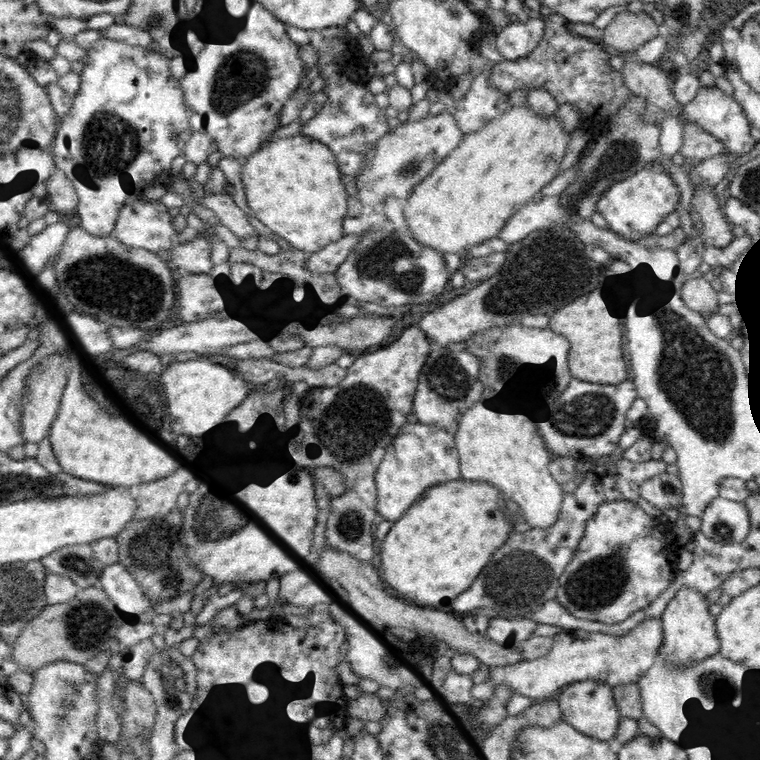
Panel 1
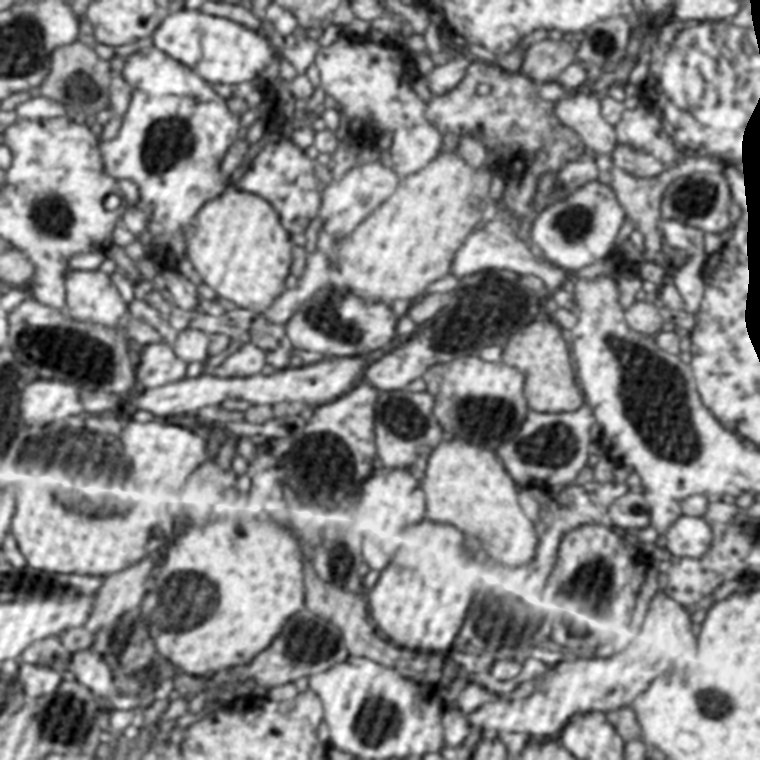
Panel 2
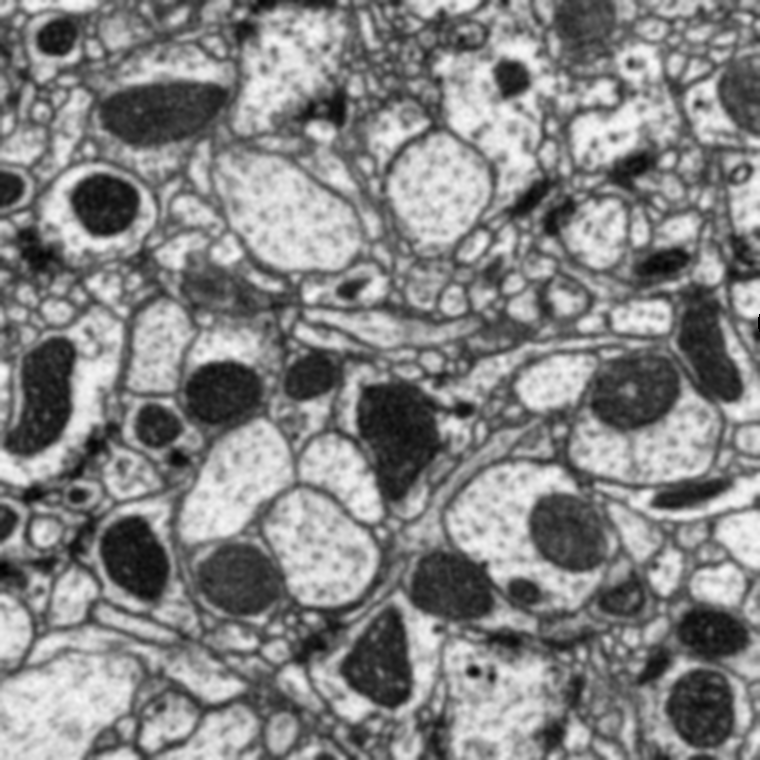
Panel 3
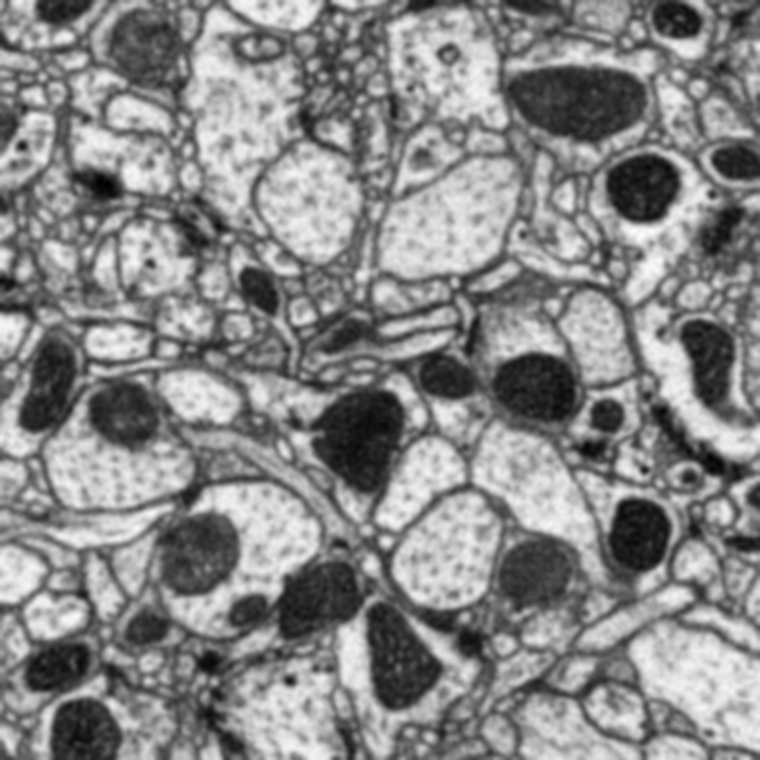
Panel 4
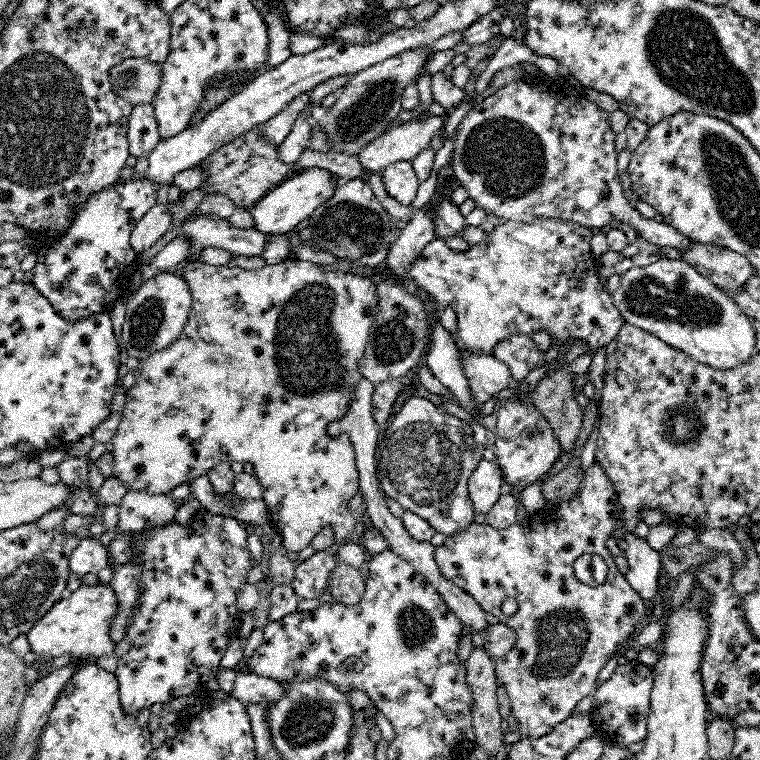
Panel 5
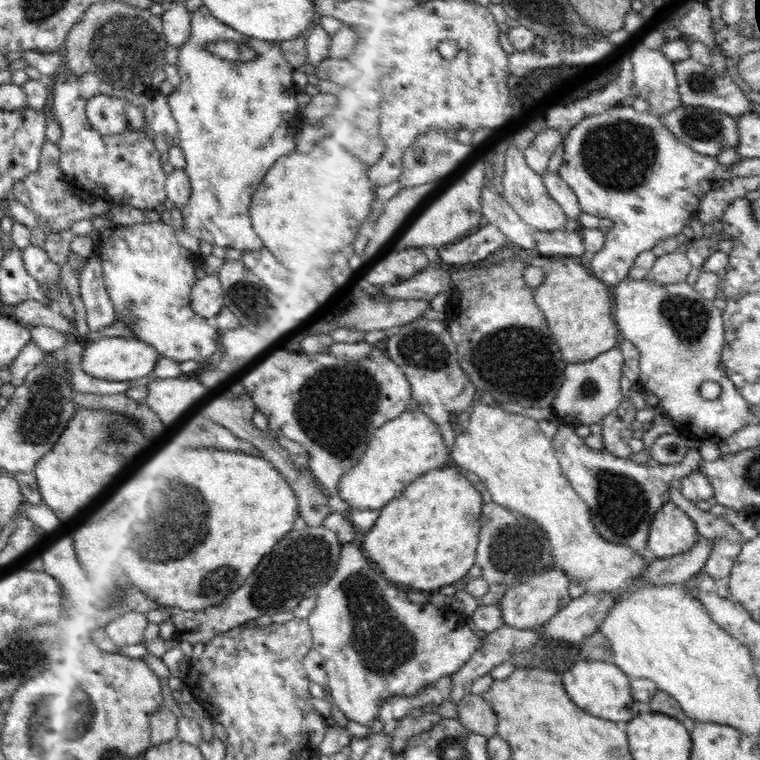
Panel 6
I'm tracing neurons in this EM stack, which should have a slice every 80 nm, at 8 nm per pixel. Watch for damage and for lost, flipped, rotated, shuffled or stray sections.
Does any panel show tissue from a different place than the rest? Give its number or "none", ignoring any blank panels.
5

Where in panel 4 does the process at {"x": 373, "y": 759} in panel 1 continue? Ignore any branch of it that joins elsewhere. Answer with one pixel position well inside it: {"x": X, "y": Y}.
{"x": 398, "y": 671}

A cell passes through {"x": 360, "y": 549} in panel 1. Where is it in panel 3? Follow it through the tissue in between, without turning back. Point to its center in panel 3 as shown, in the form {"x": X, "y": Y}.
{"x": 405, "y": 429}

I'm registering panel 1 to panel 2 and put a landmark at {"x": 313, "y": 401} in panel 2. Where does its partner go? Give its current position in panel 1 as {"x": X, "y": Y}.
{"x": 359, "y": 351}

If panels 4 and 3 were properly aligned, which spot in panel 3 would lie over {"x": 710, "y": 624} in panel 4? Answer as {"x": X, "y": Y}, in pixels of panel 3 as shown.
{"x": 67, "y": 644}

